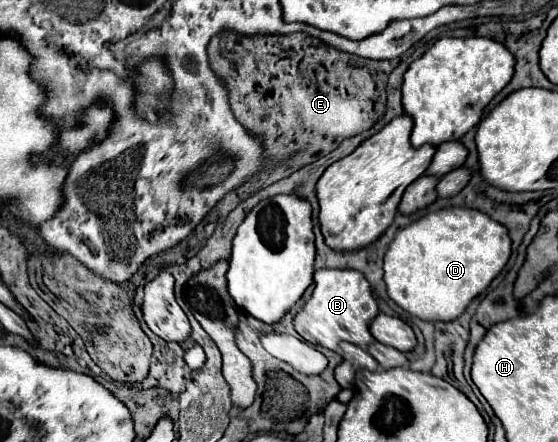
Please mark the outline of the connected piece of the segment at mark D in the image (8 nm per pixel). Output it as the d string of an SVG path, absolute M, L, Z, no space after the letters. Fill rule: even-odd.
M443 208L411 222L397 232L385 254L389 298L405 312L427 322L451 322L503 270L511 256L507 230L471 208Z

